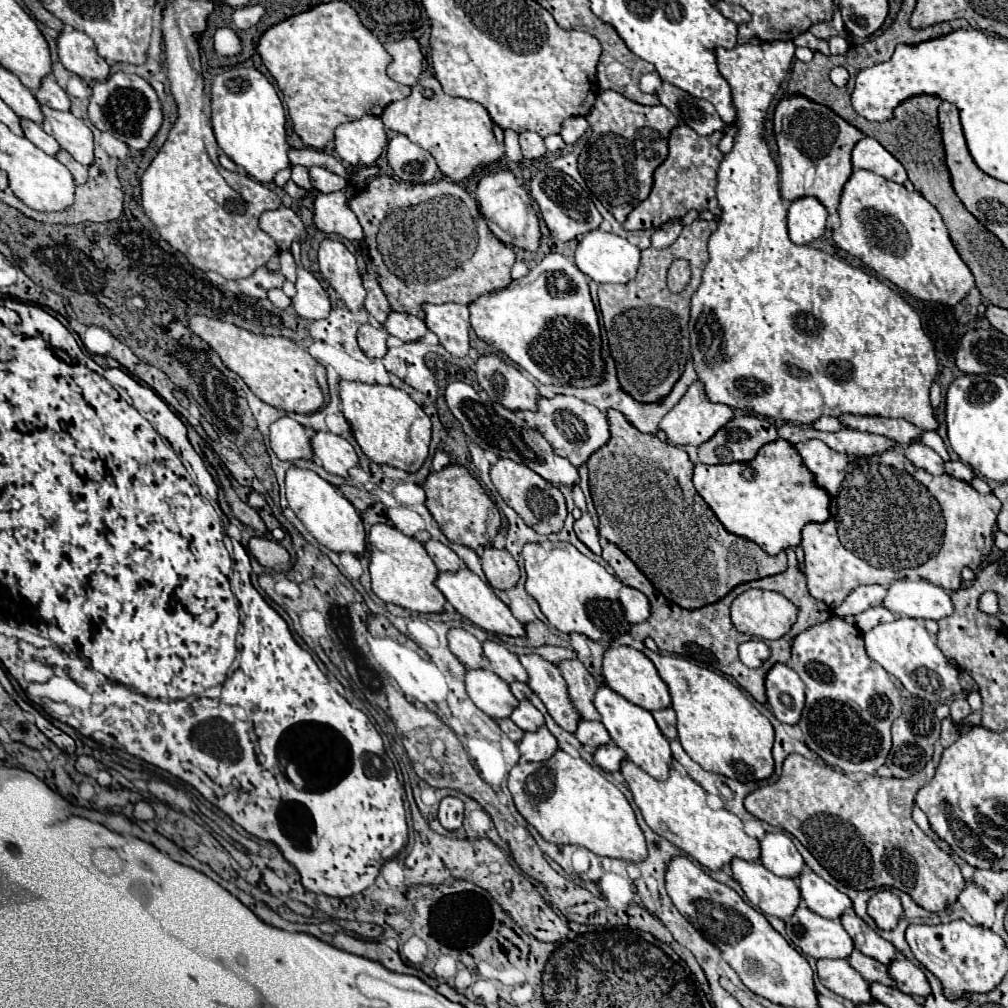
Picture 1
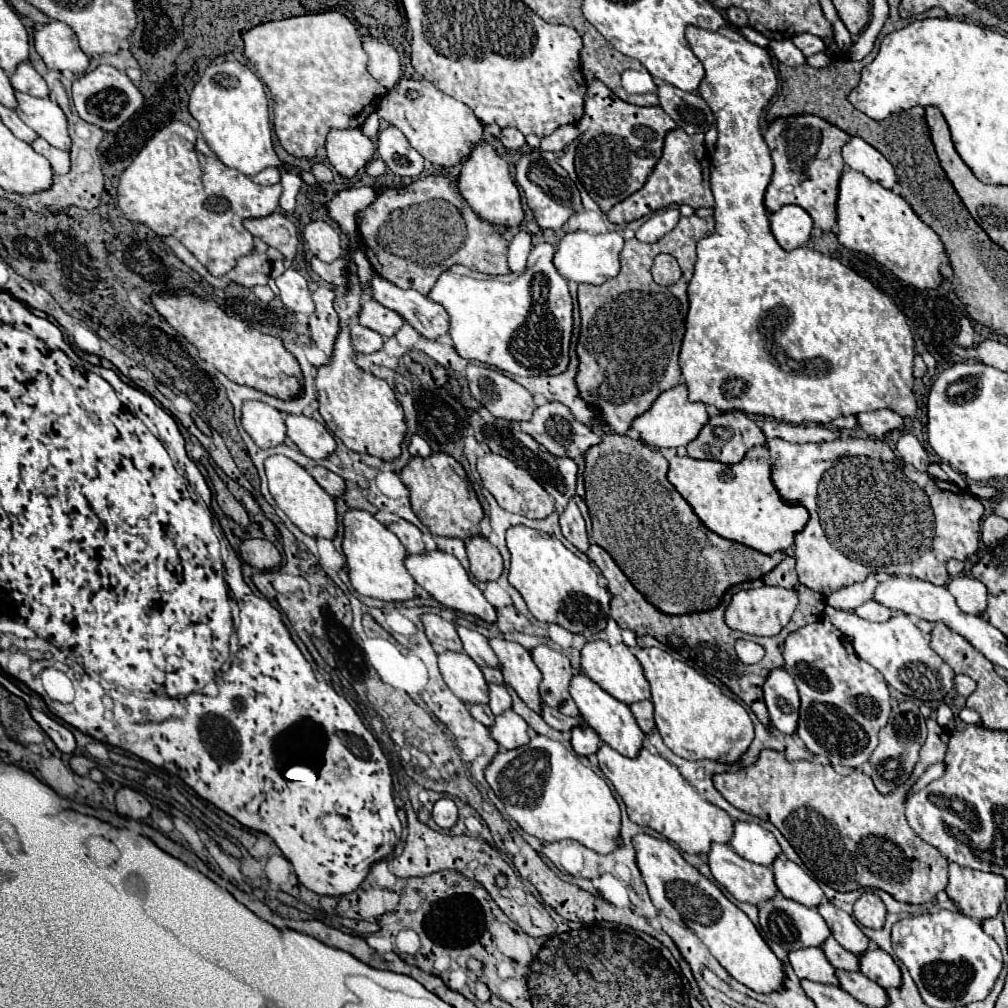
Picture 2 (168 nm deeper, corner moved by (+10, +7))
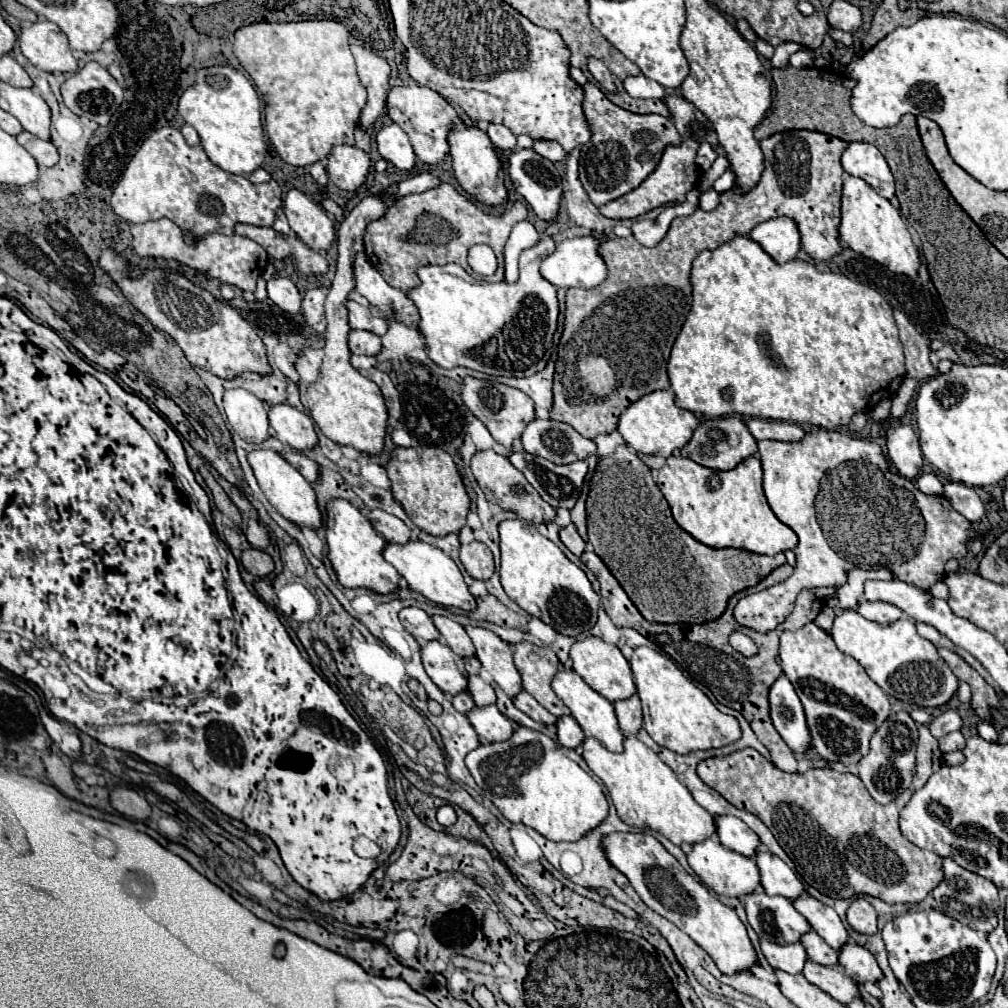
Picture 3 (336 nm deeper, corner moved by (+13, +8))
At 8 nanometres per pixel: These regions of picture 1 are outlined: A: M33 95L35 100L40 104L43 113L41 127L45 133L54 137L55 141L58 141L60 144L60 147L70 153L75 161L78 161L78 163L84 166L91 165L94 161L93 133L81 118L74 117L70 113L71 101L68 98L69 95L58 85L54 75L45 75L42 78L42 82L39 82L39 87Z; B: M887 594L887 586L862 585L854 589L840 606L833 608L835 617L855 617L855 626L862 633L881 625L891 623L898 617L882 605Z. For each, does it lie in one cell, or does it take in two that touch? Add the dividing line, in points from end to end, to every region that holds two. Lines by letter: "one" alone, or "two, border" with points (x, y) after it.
A: two, border (40, 105), (47, 104), (58, 110), (69, 111)
B: two, border (881, 605), (877, 604), (866, 608), (854, 616)

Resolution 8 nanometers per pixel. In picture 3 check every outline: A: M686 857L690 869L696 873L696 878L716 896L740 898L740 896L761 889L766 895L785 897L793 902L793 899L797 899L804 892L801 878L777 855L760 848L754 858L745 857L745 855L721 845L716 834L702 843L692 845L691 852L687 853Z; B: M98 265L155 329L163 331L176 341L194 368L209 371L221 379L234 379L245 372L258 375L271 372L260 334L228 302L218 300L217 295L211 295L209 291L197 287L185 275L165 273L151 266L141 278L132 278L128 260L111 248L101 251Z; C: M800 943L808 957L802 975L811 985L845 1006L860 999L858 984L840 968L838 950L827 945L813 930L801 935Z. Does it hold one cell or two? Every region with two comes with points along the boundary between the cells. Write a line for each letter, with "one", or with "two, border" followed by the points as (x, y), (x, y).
A: two, border (754, 858), (759, 874), (760, 888)
B: one
C: two, border (808, 960), (810, 959), (818, 964), (824, 964), (832, 968), (839, 968)

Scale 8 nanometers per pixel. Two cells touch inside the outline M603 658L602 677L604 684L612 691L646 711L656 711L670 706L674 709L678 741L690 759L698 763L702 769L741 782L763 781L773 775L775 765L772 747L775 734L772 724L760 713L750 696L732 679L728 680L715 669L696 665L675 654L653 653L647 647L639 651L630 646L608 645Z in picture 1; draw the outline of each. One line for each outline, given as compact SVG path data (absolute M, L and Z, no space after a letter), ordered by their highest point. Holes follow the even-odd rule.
M608 645L603 658L602 677L604 684L612 691L646 711L651 712L671 706L670 692L666 683L660 679L654 663L642 651L630 646Z
M647 647L642 653L654 663L660 679L666 683L677 719L677 738L692 761L705 771L741 782L763 781L773 775L774 729L744 690L717 670L675 654L661 655Z

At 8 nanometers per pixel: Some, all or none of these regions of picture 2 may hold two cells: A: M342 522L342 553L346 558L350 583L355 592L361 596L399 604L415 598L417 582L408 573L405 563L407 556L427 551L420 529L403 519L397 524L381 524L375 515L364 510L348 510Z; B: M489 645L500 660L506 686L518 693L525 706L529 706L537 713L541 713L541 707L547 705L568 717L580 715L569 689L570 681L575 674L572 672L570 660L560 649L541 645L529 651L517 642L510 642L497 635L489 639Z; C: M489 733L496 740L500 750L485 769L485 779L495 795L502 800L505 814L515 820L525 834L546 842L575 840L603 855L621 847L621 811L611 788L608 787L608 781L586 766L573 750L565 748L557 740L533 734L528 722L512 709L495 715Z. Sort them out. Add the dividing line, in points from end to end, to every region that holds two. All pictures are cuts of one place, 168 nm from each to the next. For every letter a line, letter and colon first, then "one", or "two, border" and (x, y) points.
A: two, border (387, 525), (403, 545), (408, 555)
B: two, border (531, 651), (532, 661), (540, 673), (539, 693), (544, 704)
C: two, border (532, 733), (528, 743), (514, 749), (500, 750)

